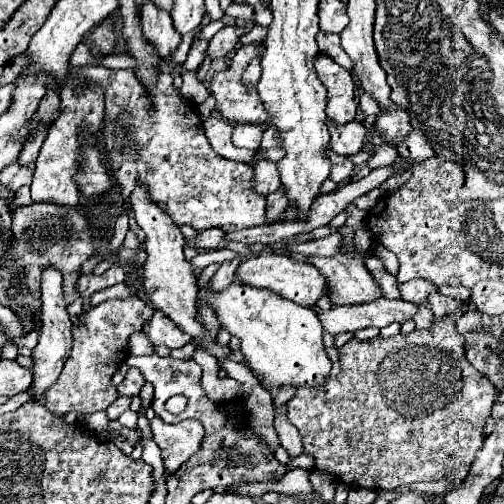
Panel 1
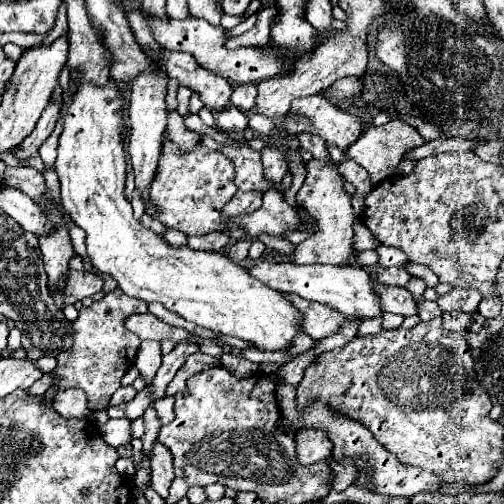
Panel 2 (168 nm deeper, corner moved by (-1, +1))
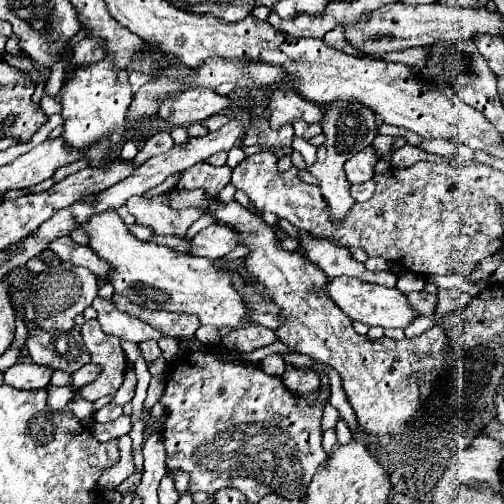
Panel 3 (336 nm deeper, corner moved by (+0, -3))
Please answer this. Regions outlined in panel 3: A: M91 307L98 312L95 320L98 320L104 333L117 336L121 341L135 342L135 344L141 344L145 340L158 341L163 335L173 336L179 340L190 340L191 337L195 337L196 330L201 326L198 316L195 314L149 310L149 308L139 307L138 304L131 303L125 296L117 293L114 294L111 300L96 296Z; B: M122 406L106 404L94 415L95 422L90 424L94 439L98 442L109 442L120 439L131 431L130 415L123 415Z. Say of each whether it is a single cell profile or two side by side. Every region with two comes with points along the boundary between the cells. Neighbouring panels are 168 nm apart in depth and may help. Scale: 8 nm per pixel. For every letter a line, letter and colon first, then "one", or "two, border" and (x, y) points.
A: two, border (111, 299), (122, 312), (135, 315), (163, 334)
B: two, border (122, 415), (109, 421), (94, 422)

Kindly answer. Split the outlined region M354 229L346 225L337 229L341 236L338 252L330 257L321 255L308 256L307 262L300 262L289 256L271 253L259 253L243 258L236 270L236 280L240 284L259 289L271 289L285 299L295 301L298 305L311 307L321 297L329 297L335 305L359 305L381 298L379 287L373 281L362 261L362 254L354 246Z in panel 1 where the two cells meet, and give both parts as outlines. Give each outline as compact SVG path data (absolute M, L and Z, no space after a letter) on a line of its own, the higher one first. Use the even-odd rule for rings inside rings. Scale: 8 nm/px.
M346 225L337 229L339 236L341 236L341 246L334 255L330 257L308 256L308 263L314 265L326 277L331 292L329 300L335 305L359 305L381 298L378 285L375 284L372 275L364 266L362 254L354 246L354 231L354 229Z
M264 252L243 258L238 270L236 270L235 278L237 282L243 285L259 289L271 289L274 293L278 293L285 299L295 301L304 307L315 305L321 297L331 296L326 277L321 271L318 271L311 263L296 261L285 254L276 255L273 252Z

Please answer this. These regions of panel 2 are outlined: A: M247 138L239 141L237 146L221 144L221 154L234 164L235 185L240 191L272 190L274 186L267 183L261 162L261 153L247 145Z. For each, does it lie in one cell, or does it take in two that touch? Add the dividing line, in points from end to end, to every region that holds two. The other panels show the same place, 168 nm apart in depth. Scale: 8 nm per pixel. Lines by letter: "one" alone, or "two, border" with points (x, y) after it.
A: one

